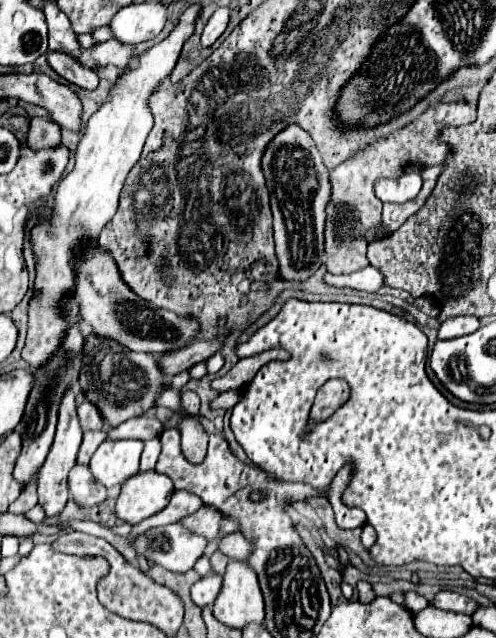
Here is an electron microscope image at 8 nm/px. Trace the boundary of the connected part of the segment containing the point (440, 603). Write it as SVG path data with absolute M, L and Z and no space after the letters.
M451 590L440 591L433 600L433 606L453 610L453 612L465 612L465 614L473 614L477 610L477 604L473 600Z

